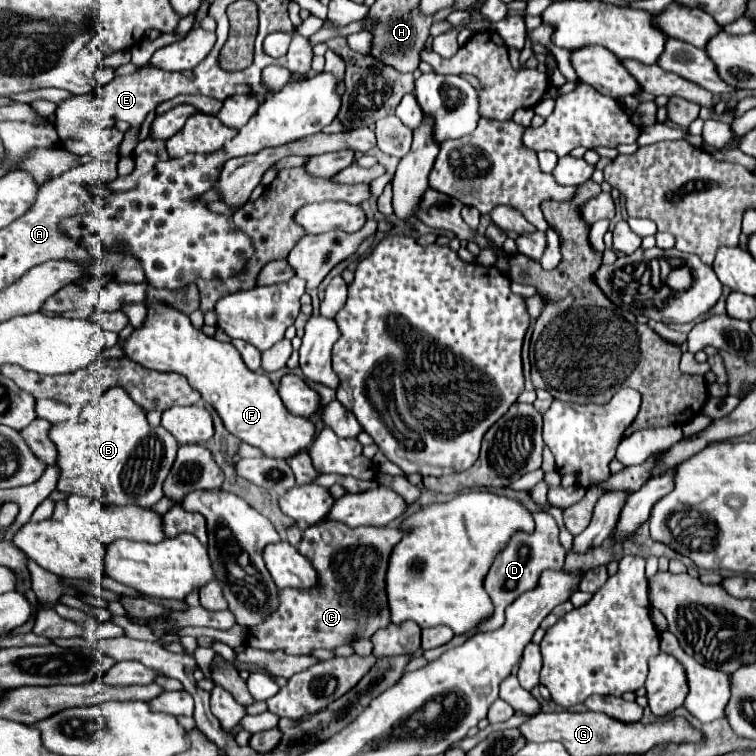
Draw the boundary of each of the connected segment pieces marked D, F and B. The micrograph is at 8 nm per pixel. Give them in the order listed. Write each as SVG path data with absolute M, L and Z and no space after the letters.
M536 511L532 513L534 517L534 523L536 523L536 529L534 533L524 533L524 531L516 531L510 541L506 543L506 547L494 557L486 577L484 577L484 589L488 591L490 599L492 599L492 605L494 605L494 613L484 619L480 625L476 625L476 629L470 629L468 633L462 633L462 635L454 635L452 641L448 641L446 645L442 647L436 647L432 651L426 651L424 657L428 661L434 661L438 659L442 653L450 651L452 647L458 647L462 645L466 639L470 639L472 635L476 633L482 633L482 631L494 631L494 629L500 629L504 625L504 609L514 603L522 593L530 591L530 589L536 589L538 581L540 581L540 575L542 571L546 569L552 569L552 571L562 571L564 567L564 559L566 559L566 549L560 545L558 541L558 525L556 521L544 513L544 511Z
M152 301L152 303L148 303L146 305L146 309L148 309L148 313L146 313L146 321L144 321L144 325L140 327L140 329L134 329L124 341L122 341L122 349L124 349L124 353L126 353L126 357L128 359L132 359L132 361L136 361L136 363L140 363L140 365L144 365L144 367L148 367L148 369L156 369L156 371L176 371L176 373L182 373L182 375L186 375L188 377L188 381L190 381L190 385L196 389L196 391L200 391L200 395L202 395L202 399L206 401L206 403L210 403L216 411L218 411L218 415L222 417L222 421L224 421L224 427L232 433L232 435L236 435L240 441L244 441L244 443L248 443L248 445L254 445L254 447L258 447L266 457L272 457L272 459L290 459L290 457L294 457L294 455L298 455L298 453L302 453L302 451L306 451L312 443L314 443L314 435L316 435L316 427L314 427L314 423L310 421L310 419L306 419L306 417L296 417L296 415L292 415L286 407L284 407L284 403L282 403L282 399L280 399L280 395L278 395L278 391L276 391L276 387L270 383L270 379L266 377L266 375L260 375L260 373L254 373L254 371L250 371L246 365L244 365L244 361L240 359L240 353L234 349L234 345L232 343L222 343L222 341L216 341L214 337L208 337L208 335L204 335L200 329L196 329L192 323L190 323L190 317L188 315L184 315L182 311L178 311L176 307L172 307L172 305L168 305L168 303L162 303L162 301Z
M112 387L104 397L86 403L78 421L54 425L50 439L58 447L58 489L104 501L102 505L152 507L158 503L164 497L162 483L178 449L178 441L164 427L152 427L146 411L122 387Z

